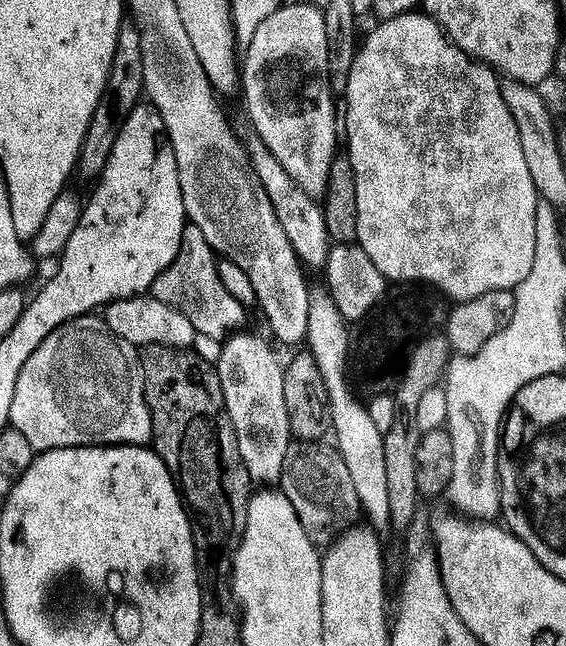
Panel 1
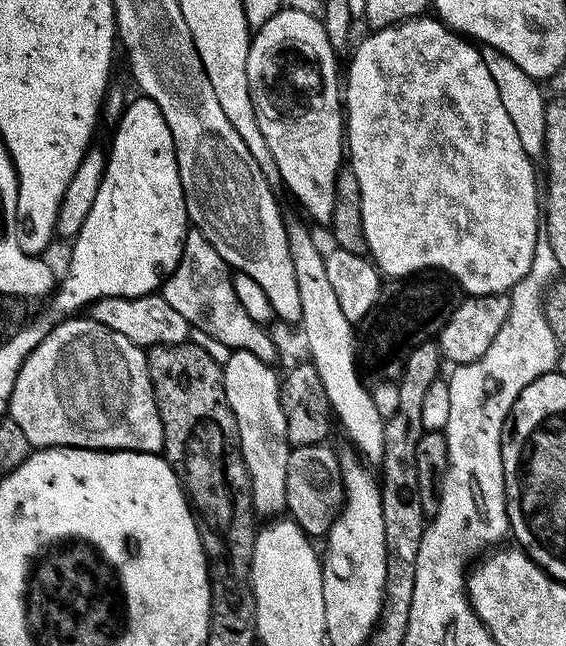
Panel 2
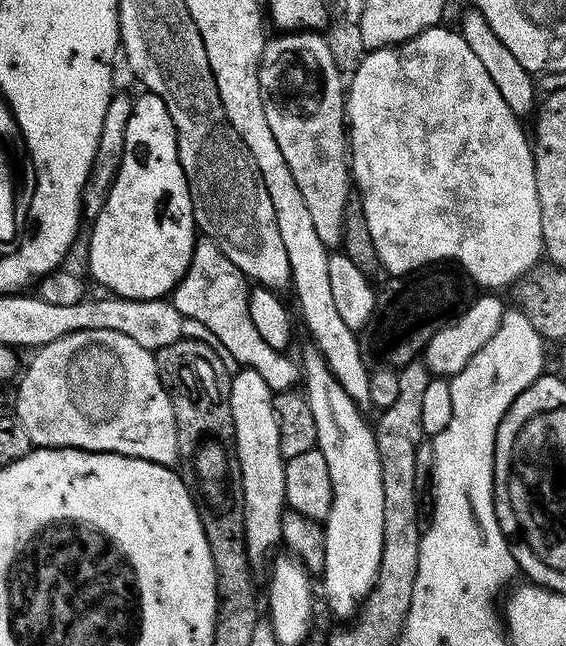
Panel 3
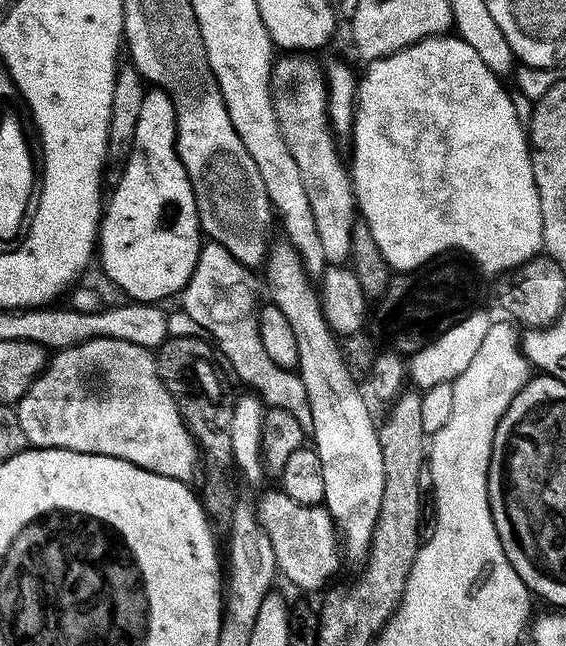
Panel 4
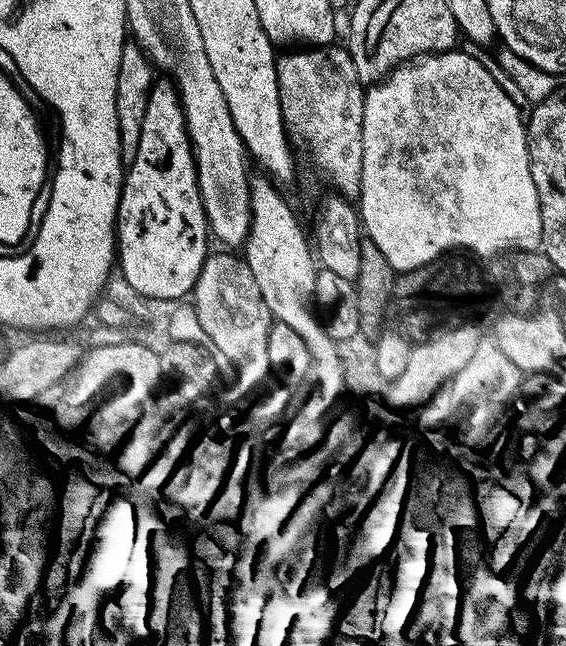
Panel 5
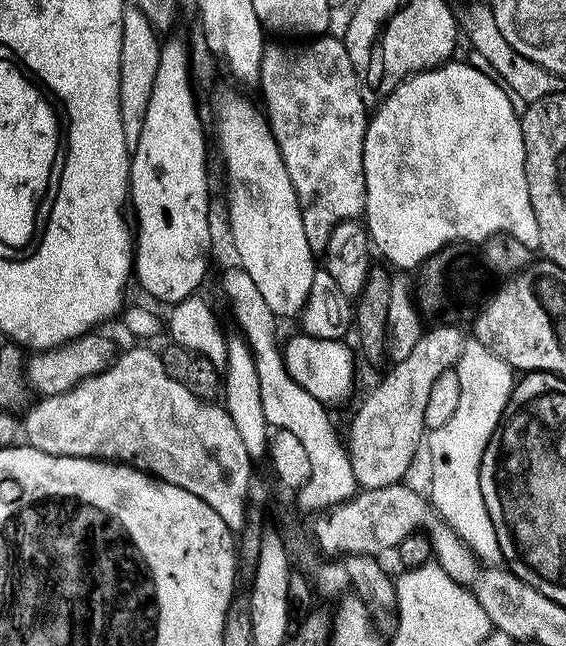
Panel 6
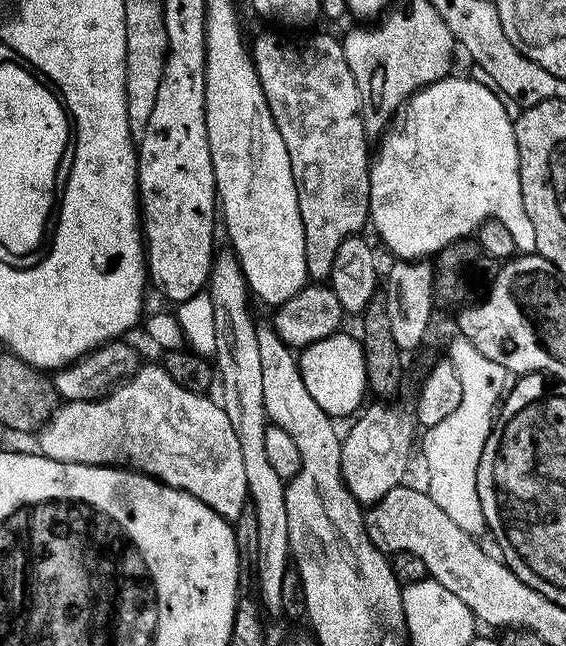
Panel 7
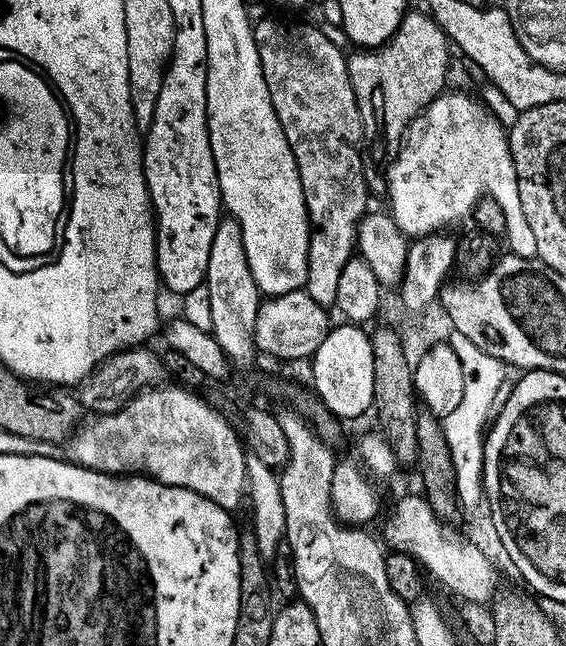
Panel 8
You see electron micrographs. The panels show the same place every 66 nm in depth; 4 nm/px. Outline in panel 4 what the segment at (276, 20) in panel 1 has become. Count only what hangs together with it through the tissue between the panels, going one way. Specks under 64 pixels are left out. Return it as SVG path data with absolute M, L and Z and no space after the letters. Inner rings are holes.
M296 50L284 54L272 66L272 105L274 114L280 123L280 133L298 166L302 186L306 186L306 198L310 198L310 211L314 214L314 223L318 230L318 239L322 242L329 265L343 265L351 254L351 230L358 219L356 194L352 190L352 177L349 169L340 161L340 152L336 149L338 143L332 125L328 123L328 81L322 71L322 64L315 60L315 55L305 54Z

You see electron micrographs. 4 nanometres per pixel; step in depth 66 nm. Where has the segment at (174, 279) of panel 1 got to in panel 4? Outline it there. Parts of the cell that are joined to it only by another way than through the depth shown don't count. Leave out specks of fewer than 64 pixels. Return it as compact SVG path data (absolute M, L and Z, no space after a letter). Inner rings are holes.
M205 243L194 266L194 274L182 293L182 311L190 314L201 330L209 332L207 335L214 341L219 355L232 363L237 378L249 384L247 387L258 394L265 405L285 408L296 416L305 430L311 429L312 415L302 378L293 369L278 367L262 346L257 320L256 280L252 272L253 269L240 264L230 250L219 244Z

